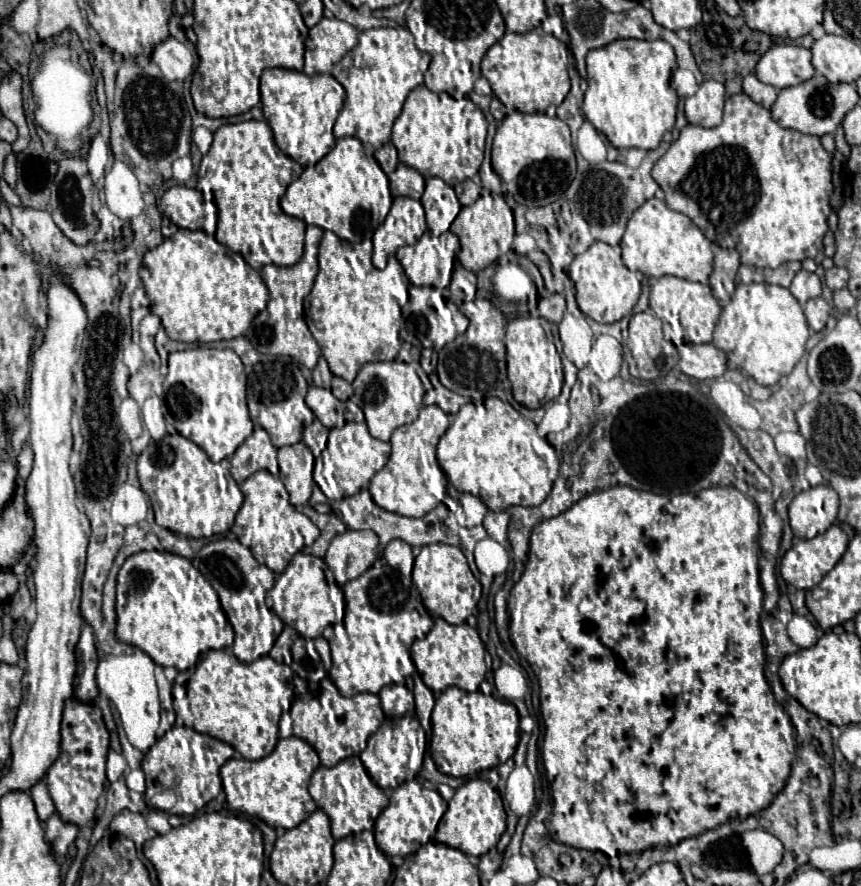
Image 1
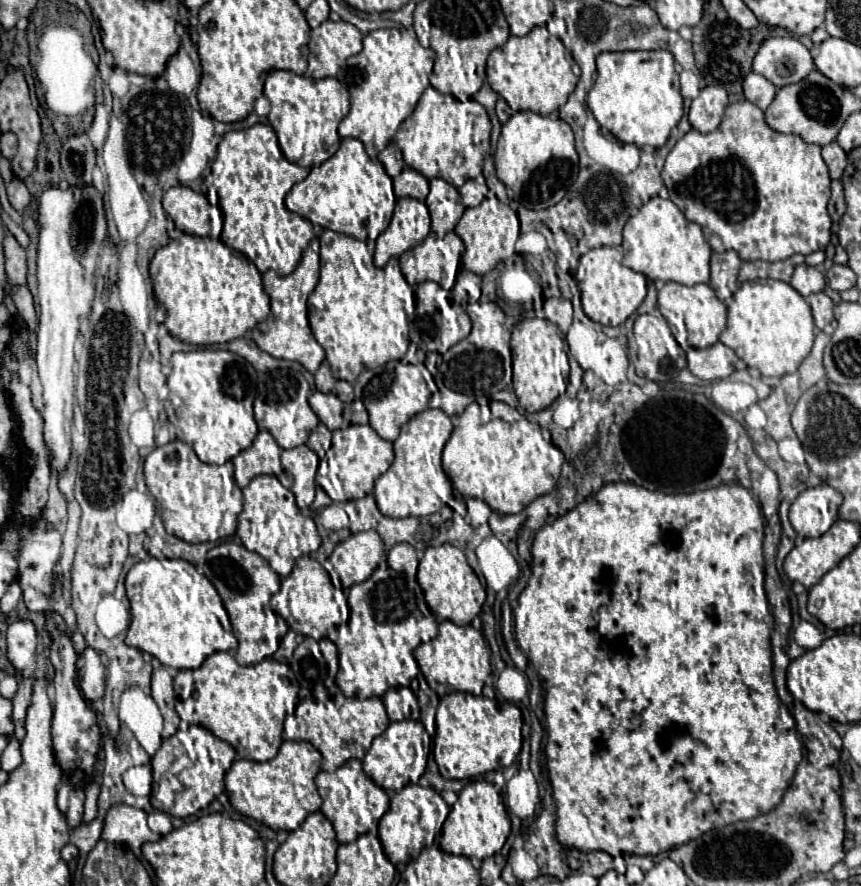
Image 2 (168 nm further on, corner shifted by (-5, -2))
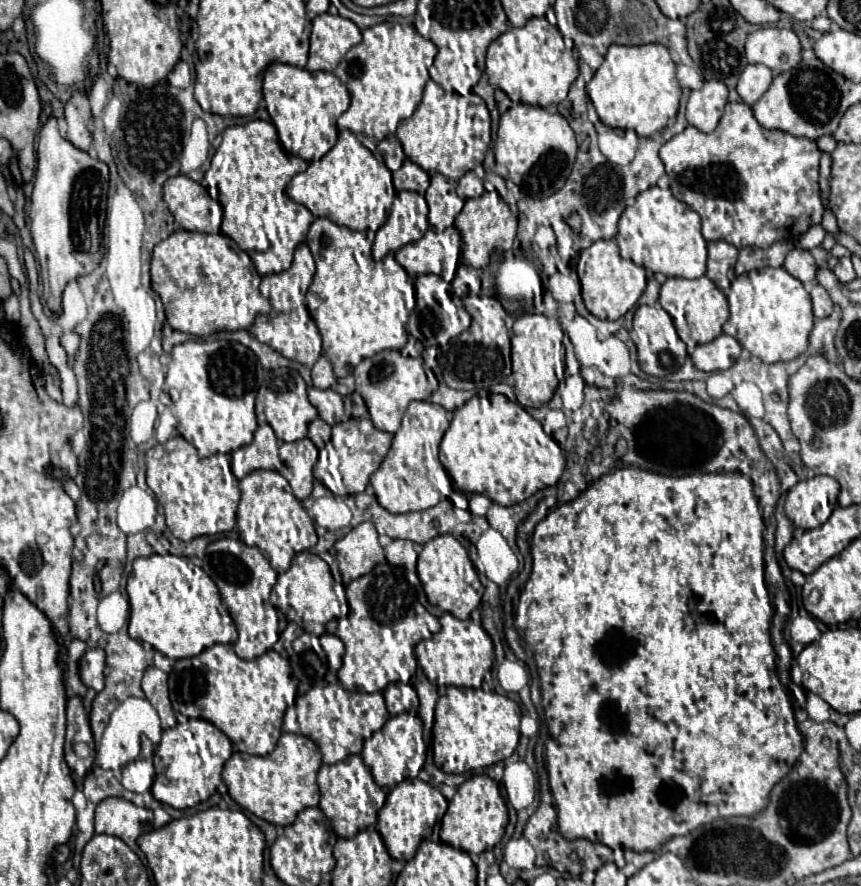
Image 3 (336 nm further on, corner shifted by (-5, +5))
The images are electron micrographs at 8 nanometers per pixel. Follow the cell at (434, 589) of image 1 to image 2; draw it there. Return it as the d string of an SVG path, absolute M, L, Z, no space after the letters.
M442 544L424 552L417 570L417 581L438 622L450 620L458 626L466 626L472 622L474 616L479 615L486 600L486 589L480 584L474 570L468 566L464 552L452 544Z

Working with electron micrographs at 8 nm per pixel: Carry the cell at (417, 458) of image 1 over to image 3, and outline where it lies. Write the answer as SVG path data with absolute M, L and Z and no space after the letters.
M412 401L404 413L402 427L394 433L392 447L380 469L370 477L370 485L378 503L390 513L410 513L434 507L452 495L452 481L438 461L440 441L450 425L444 407L430 401Z

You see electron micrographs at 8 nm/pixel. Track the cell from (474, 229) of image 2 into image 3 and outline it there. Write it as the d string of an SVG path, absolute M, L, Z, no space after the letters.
M484 191L478 199L468 199L464 209L454 221L454 227L462 237L461 262L474 269L482 269L490 263L490 253L494 249L512 249L518 228L518 217L510 211L508 203L496 191Z

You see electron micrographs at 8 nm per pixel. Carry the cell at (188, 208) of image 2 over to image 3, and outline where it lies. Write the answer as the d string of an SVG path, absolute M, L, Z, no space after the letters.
M176 175L176 177L170 177L166 183L164 183L164 203L168 205L168 209L172 211L176 223L186 229L186 231L197 231L200 233L219 233L223 218L223 211L218 201L213 200L208 191L192 181L190 177L186 175Z

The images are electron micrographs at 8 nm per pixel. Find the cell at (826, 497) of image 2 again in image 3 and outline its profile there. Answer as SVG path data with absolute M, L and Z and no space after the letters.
M828 475L798 481L786 495L786 515L796 527L816 529L838 505L838 493L838 481Z

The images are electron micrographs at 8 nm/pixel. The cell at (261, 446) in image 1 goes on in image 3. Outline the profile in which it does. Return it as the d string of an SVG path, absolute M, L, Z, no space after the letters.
M260 425L254 433L254 441L232 453L232 473L242 479L258 469L282 469L278 457L278 439L270 425Z

